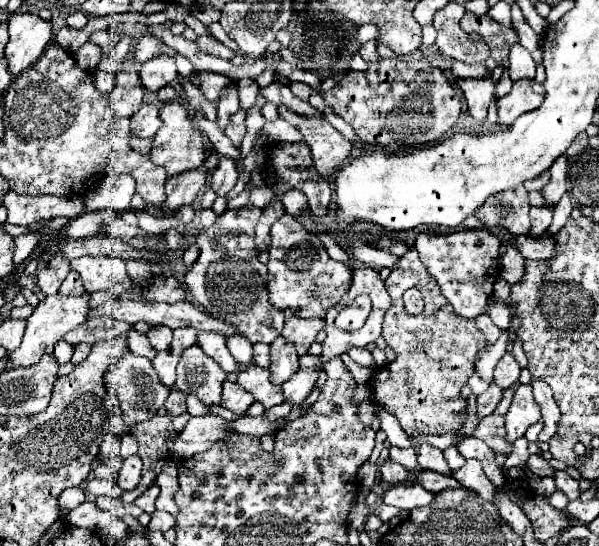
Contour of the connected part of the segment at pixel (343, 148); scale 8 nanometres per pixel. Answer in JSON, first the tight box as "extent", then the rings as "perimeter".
{"extent":[280,110,352,178],"perimeter":[[[280,110],[280,118],[288,120],[302,132],[306,144],[310,146],[314,168],[322,178],[336,174],[338,166],[350,158],[352,144],[332,124],[312,122],[312,118],[292,114],[292,110]]]}

